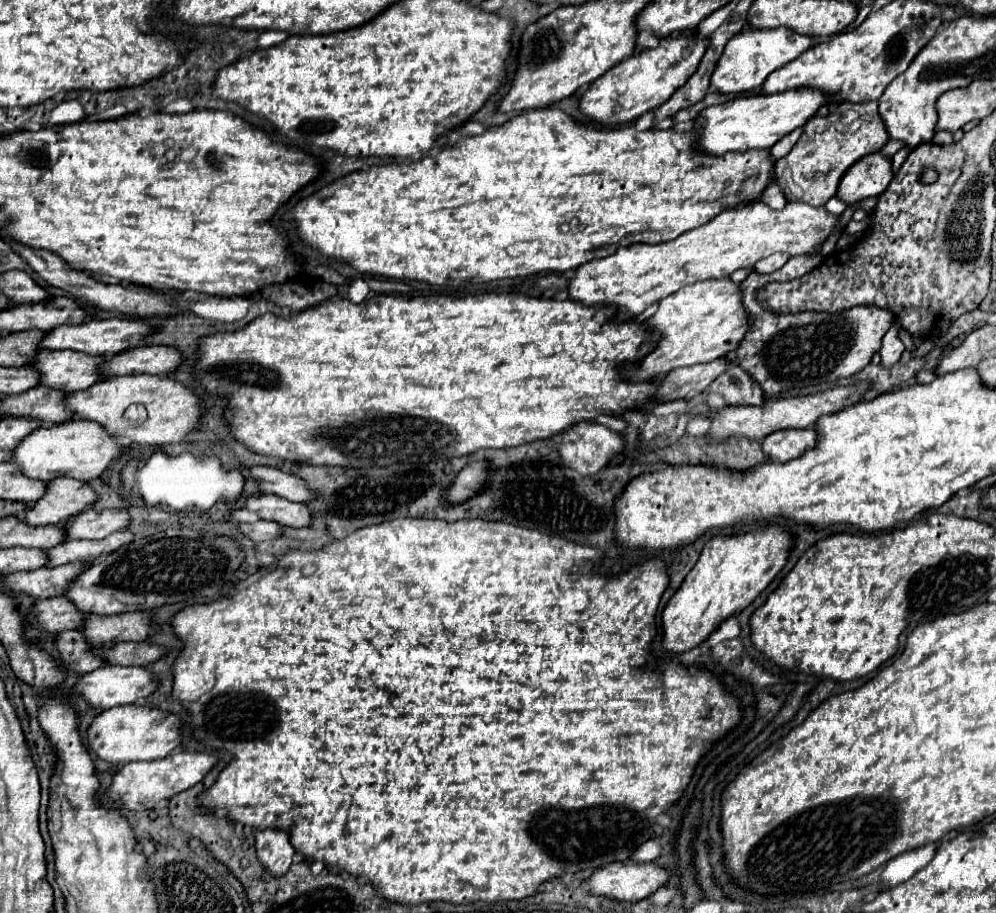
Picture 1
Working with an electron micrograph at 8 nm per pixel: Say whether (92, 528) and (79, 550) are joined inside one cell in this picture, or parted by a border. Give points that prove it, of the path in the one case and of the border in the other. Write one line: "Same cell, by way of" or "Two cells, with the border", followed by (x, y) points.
Two cells, with the border (64, 540), (99, 540), (108, 537), (109, 535), (111, 535), (111, 533), (116, 533), (117, 531), (126, 529)

